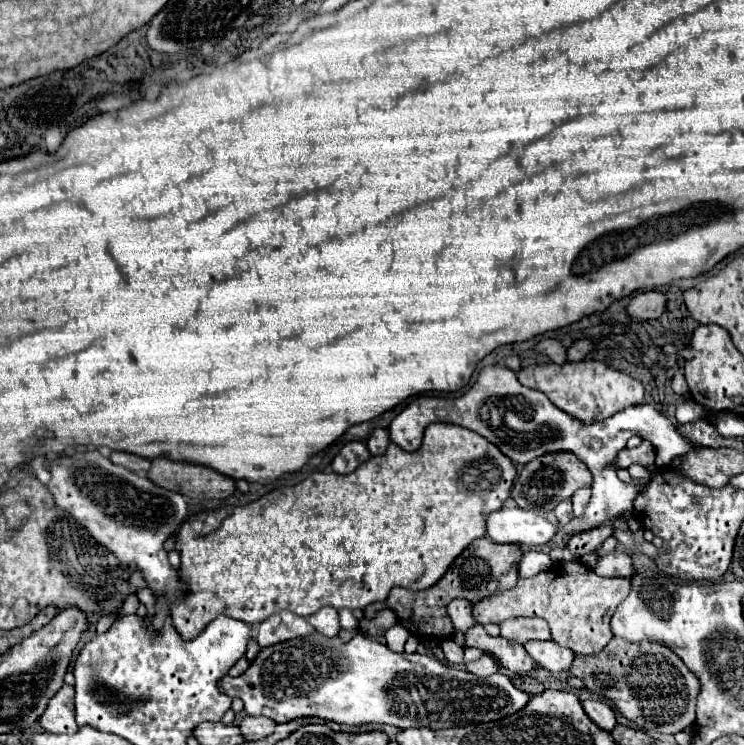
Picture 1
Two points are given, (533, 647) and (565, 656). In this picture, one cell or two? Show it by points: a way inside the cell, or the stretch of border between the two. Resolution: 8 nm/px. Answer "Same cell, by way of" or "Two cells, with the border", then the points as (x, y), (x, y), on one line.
Same cell, by way of (540, 658), (565, 661)

